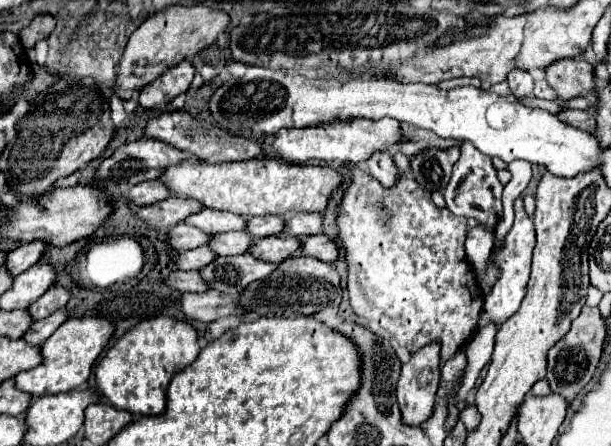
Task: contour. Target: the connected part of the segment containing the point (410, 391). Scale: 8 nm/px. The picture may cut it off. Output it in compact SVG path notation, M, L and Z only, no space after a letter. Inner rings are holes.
M427 345L419 353L413 353L409 363L401 367L401 377L397 385L397 403L403 415L403 423L409 427L419 427L431 417L433 399L439 387L439 345Z

